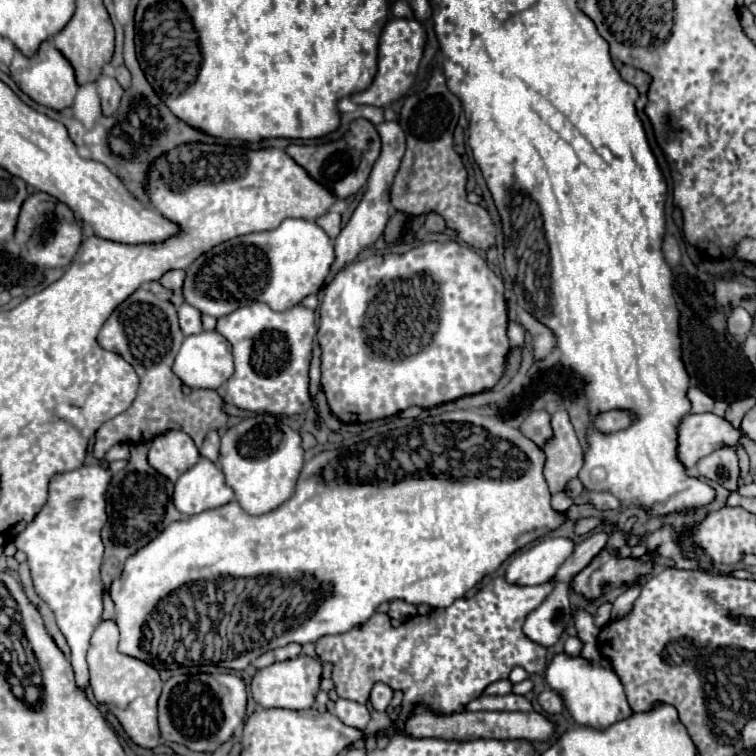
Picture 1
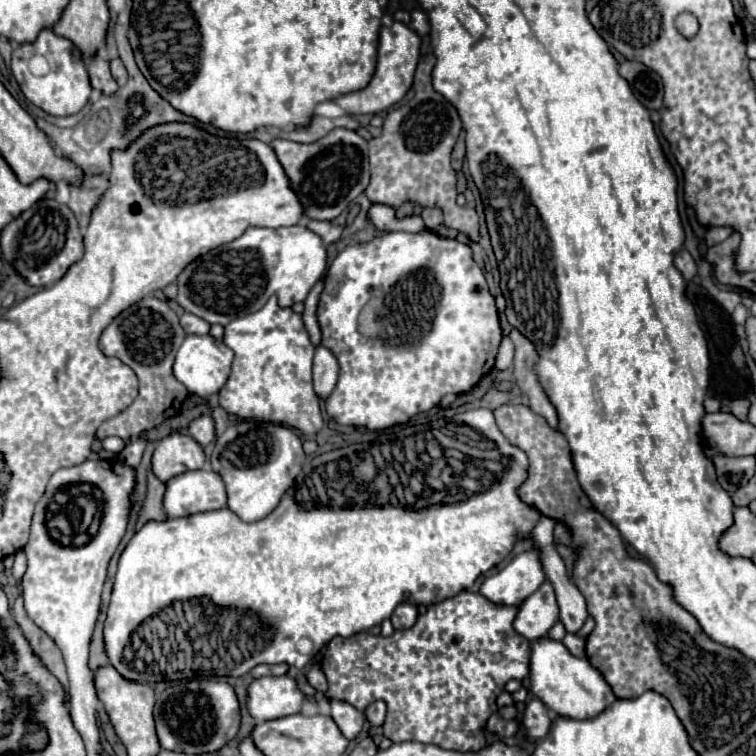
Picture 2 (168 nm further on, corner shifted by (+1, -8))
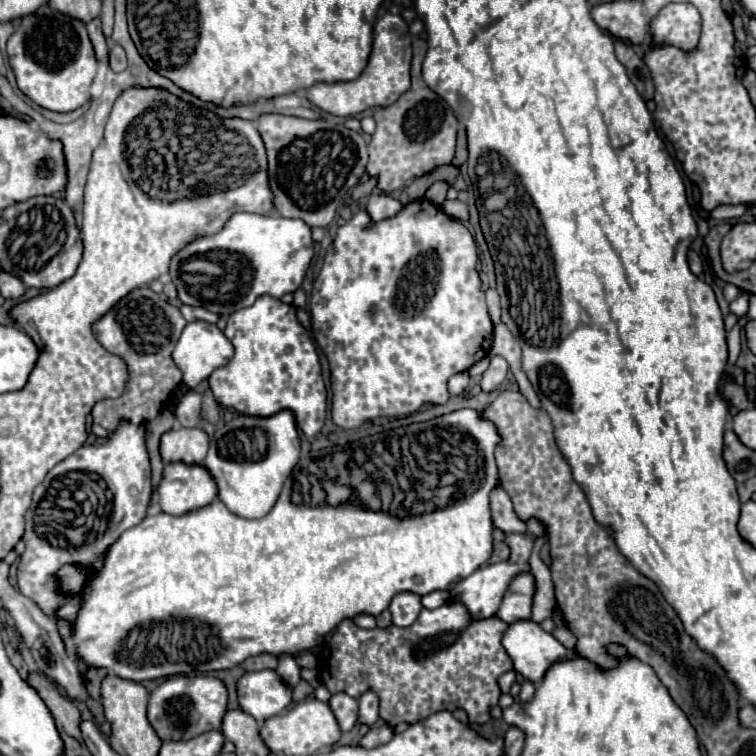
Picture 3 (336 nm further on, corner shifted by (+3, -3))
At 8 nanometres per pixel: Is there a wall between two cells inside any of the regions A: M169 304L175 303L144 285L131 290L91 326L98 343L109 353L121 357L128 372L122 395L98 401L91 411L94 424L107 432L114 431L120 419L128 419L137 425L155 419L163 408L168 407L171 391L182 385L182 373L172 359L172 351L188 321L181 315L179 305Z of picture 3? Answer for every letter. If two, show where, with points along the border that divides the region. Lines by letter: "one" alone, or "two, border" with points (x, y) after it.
A: one

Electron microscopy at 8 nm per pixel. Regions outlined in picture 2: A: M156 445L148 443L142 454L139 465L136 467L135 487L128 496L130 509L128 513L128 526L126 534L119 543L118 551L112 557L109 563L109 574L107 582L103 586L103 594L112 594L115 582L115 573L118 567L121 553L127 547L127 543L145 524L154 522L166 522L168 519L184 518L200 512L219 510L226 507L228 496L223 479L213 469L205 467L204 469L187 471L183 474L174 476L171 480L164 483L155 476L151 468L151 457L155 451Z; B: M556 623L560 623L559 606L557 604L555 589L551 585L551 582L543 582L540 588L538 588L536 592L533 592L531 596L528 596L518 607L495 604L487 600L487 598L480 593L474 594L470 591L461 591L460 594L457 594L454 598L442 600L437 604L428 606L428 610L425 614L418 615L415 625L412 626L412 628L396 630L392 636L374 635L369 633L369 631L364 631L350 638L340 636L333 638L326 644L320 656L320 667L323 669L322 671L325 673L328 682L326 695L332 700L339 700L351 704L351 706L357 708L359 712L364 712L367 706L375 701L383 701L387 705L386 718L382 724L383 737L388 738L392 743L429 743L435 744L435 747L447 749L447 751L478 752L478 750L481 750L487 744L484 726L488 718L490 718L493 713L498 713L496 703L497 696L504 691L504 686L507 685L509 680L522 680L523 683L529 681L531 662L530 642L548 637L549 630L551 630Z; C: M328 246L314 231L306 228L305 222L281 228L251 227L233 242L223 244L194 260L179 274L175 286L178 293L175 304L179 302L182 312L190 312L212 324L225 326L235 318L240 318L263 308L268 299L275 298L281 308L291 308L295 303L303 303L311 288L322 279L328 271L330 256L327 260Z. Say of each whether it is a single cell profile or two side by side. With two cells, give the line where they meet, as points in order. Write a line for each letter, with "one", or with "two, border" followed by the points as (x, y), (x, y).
A: two, border (166, 483), (161, 505), (168, 518)
B: two, border (518, 606), (512, 626), (530, 641)
C: one

